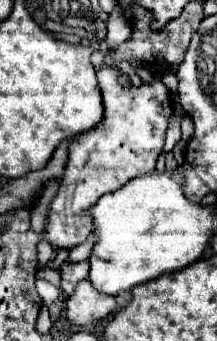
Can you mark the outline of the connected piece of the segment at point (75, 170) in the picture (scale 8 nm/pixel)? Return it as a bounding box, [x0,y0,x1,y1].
[46,67,174,249]

